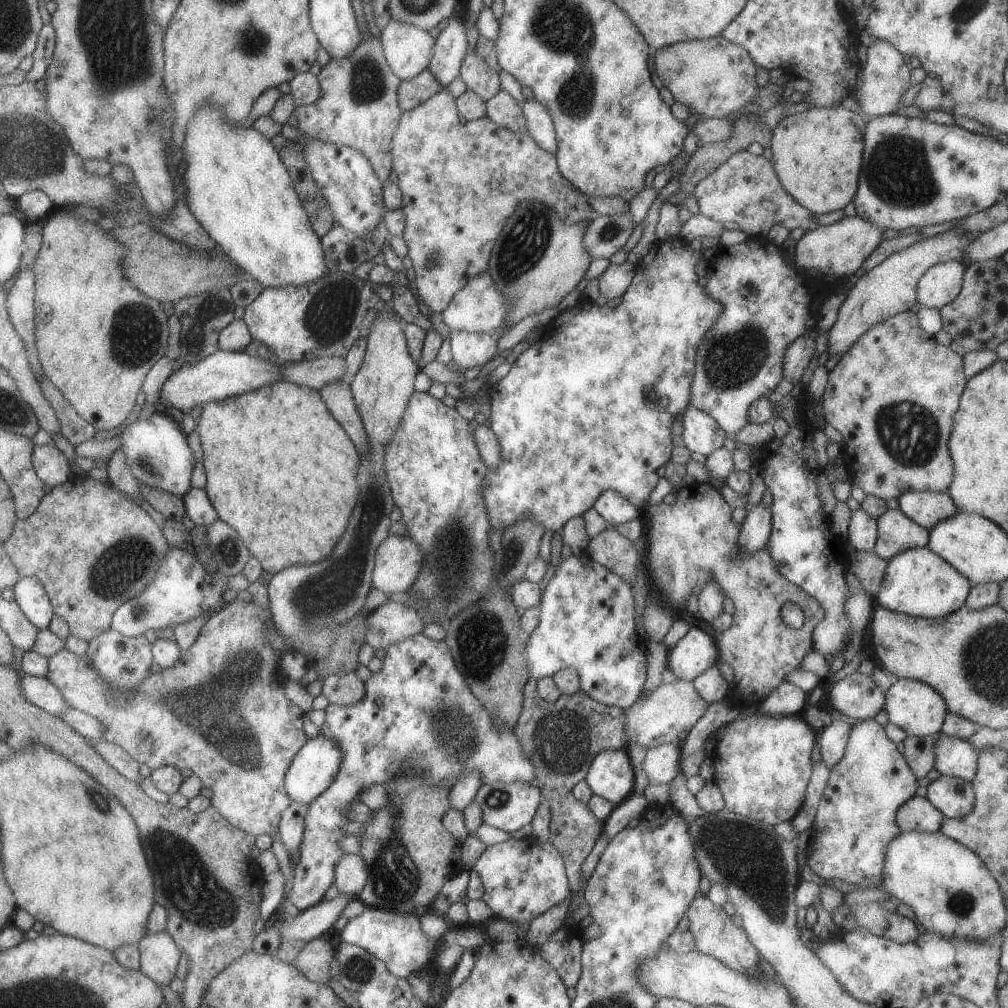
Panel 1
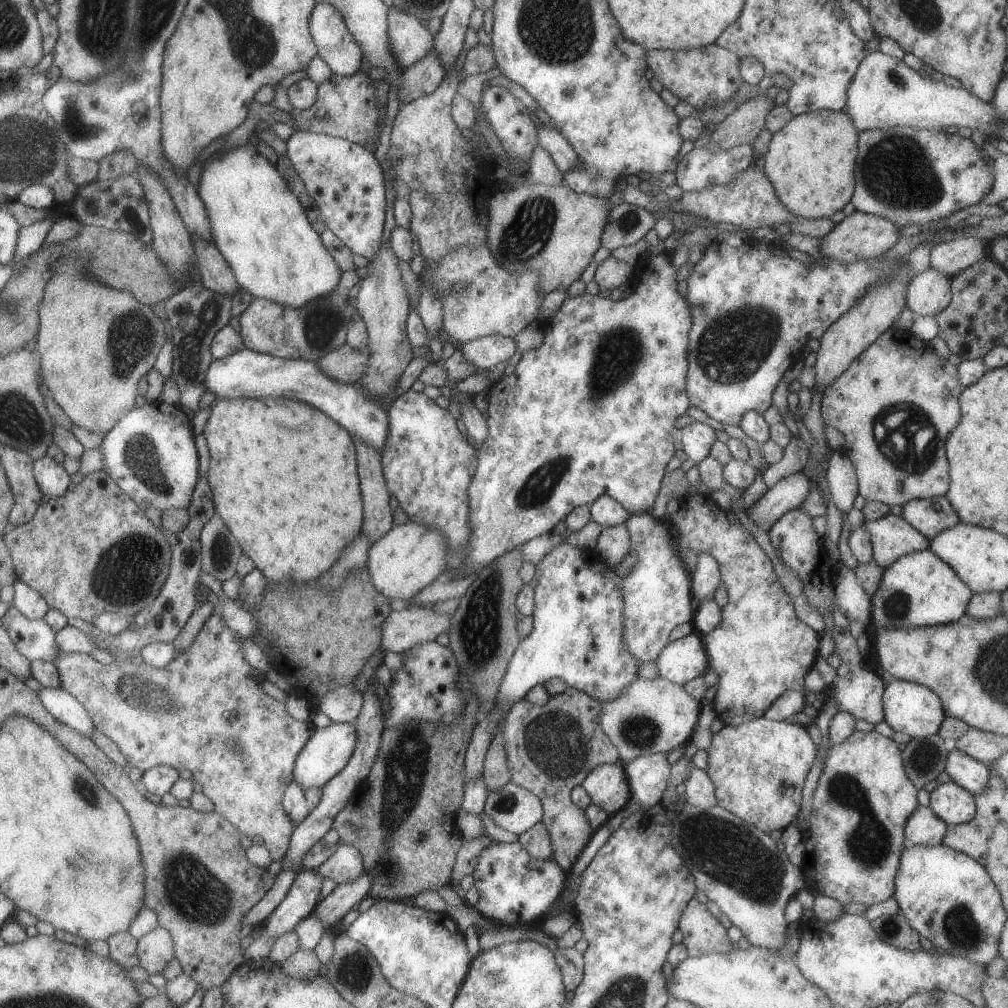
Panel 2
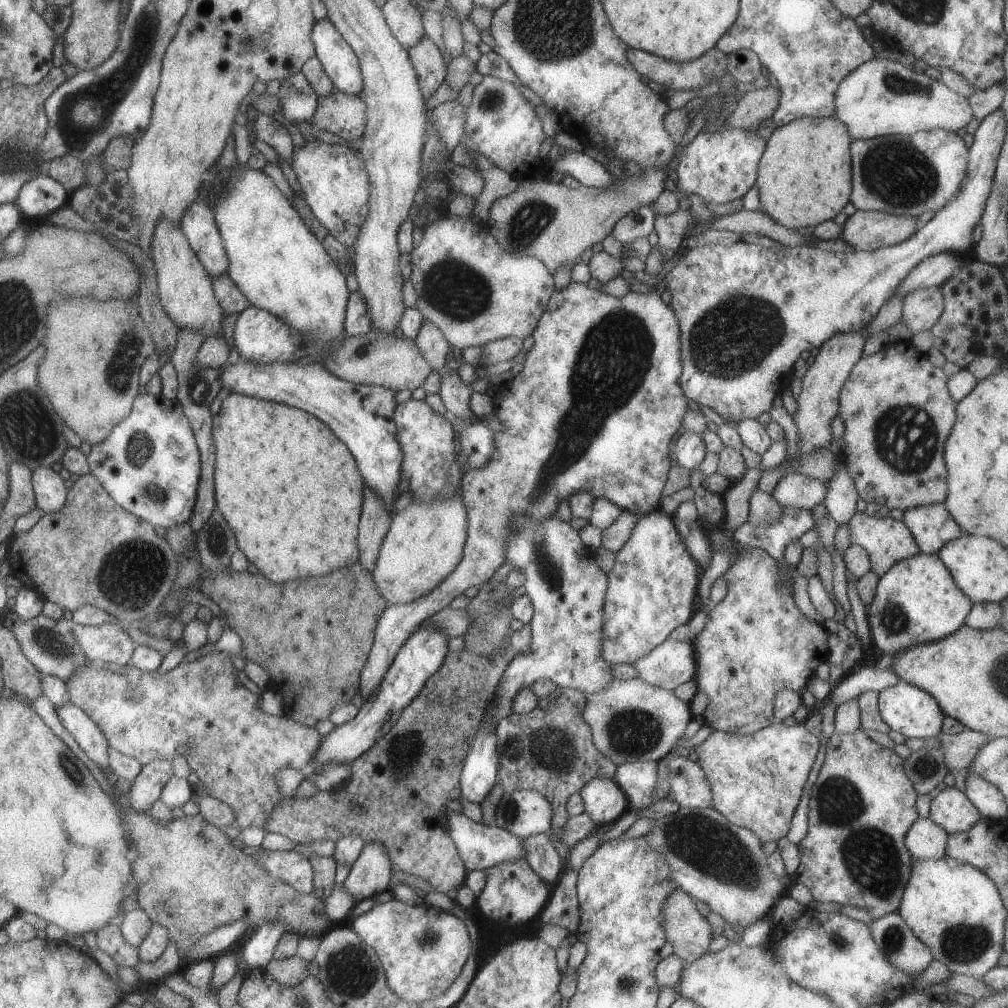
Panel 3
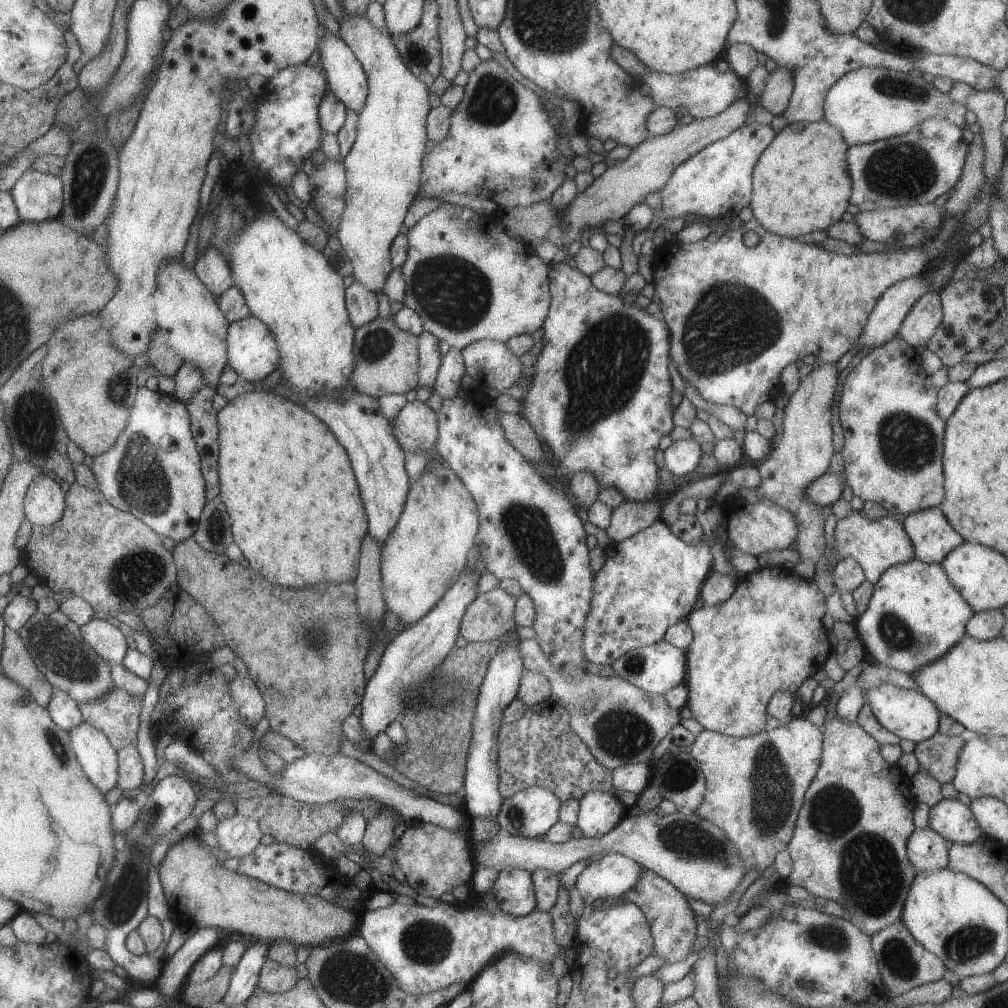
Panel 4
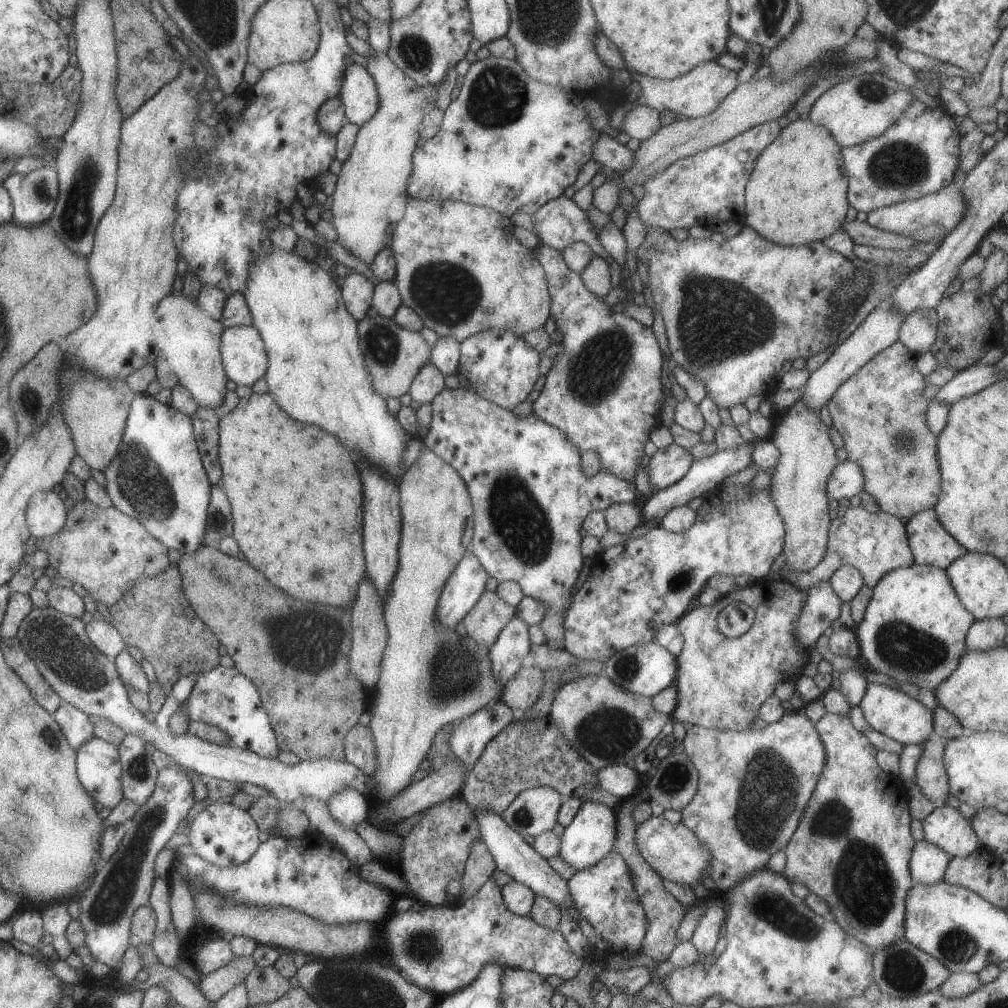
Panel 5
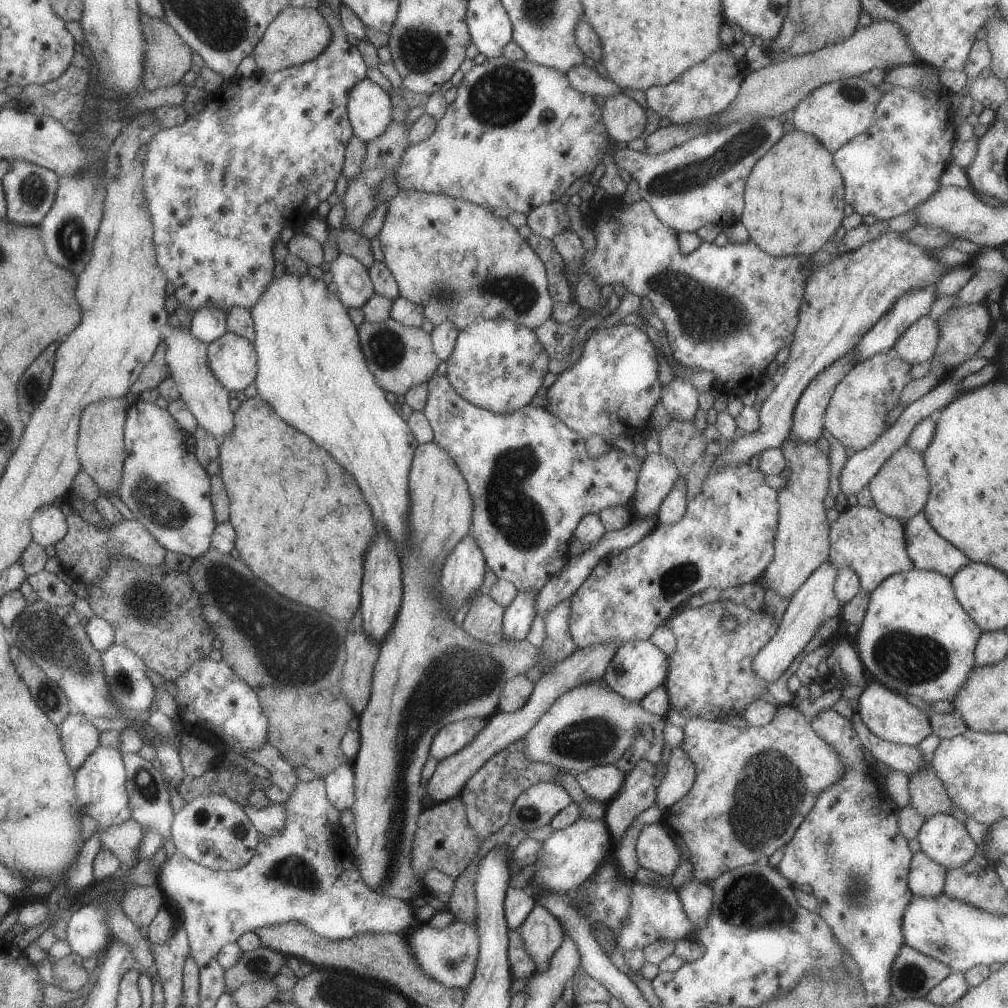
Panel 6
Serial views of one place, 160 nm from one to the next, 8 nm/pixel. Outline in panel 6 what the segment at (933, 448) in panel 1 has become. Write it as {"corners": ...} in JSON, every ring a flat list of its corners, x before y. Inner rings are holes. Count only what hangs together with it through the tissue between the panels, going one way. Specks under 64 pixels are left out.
{"corners":[[893,347,868,356,838,382,829,399,823,426,842,445,862,447,873,444,883,434,887,425,887,412,900,402,903,387,911,380,911,365,905,362],[907,443,900,446,879,467,875,476,867,484,874,506,887,516,907,522,925,506,929,496,930,482,927,467,924,465,922,452]]}

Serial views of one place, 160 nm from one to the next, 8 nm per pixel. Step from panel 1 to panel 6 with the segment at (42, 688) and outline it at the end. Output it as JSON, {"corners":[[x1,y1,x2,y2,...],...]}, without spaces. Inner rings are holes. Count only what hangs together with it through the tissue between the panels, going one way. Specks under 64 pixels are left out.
{"corners":[[97,746,84,758,81,766,74,771,75,794,79,804,85,806,85,812,98,824,99,830,105,830,112,824,121,824,130,818,126,774,119,750,111,747]]}

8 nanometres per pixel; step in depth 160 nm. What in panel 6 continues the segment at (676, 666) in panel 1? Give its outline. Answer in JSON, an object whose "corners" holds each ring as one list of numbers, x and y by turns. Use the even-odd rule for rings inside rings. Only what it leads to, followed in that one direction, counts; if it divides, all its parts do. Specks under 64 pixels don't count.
{"corners":[[650,640,625,641,617,646,615,654,607,663,603,680,622,697,640,701,648,692,664,684,669,674,669,657]]}

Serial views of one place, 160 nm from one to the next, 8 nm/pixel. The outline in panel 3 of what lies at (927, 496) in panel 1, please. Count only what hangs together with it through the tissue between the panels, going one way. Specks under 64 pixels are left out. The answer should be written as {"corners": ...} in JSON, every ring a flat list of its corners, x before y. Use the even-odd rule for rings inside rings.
{"corners":[[943,503,921,505,907,509,903,513,902,521,911,531,920,551,927,554,936,554,944,542,949,542,963,533]]}

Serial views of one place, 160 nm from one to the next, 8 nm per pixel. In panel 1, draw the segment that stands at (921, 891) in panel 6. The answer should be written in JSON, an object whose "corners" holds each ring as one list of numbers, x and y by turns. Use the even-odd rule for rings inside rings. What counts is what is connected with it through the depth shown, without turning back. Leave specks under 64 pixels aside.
{"corners":[[925,797,908,798,895,813,895,822,901,831,937,832,944,816]]}

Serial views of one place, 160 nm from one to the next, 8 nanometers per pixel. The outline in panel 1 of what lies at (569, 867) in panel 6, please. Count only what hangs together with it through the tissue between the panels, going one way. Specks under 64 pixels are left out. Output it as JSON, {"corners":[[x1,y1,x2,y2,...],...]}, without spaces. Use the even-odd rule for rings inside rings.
{"corners":[[626,749,604,750,588,766,586,777,592,794,611,804,619,804,633,791,633,770]]}

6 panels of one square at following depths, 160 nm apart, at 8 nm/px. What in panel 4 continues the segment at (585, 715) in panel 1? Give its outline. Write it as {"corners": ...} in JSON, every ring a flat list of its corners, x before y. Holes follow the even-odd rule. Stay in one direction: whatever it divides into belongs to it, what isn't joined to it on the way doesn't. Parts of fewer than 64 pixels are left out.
{"corners":[[553,695,528,706,525,712,512,723,503,723,498,728,498,791,502,798,527,787,541,787,555,795,562,803,567,799,578,801,587,791,613,792,612,771,593,758,585,743,571,730,568,710,561,706]]}

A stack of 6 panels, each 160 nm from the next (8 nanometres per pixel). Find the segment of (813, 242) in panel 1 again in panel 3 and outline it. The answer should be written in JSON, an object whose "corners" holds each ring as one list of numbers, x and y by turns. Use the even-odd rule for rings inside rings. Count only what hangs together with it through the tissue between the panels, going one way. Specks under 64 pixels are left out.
{"corners":[[856,210,841,225,840,238,853,251,872,251,906,241,915,230,916,217]]}

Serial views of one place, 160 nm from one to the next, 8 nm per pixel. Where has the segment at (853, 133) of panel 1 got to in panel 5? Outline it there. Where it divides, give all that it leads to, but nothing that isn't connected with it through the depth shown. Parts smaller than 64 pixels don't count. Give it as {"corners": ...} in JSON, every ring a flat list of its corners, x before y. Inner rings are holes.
{"corners":[[807,118,789,121,754,162,744,188,745,222,741,223,757,230,763,238,785,246,799,246,829,236,845,222,845,211,849,206,846,199,848,180,843,163,840,146,824,126,813,124]]}

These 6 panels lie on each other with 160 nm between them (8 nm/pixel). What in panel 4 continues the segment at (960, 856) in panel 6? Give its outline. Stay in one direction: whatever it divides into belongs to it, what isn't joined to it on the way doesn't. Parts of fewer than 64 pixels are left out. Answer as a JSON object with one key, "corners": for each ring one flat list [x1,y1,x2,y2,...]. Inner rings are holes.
{"corners":[[942,798,937,804,930,806,928,809,928,826,950,843,967,844,982,834,970,807,957,799]]}

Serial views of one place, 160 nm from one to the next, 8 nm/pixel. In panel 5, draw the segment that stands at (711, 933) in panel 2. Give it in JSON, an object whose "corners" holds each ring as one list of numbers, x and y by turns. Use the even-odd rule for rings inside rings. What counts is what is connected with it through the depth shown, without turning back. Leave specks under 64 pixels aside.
{"corners":[[639,786,638,790,629,800,620,800,614,808,616,814,616,840,614,850,623,857,625,864,629,867,634,891,636,892,638,901,643,907,647,919,648,925,640,946,641,952,645,954,645,956,652,958,653,961,659,963,664,962,669,954,671,954,674,946,680,942,676,932,686,912,684,906,663,887,663,883,661,883,662,878,643,860,643,857,636,849,633,838,636,824,631,818,630,812,639,801,647,801,644,786]]}

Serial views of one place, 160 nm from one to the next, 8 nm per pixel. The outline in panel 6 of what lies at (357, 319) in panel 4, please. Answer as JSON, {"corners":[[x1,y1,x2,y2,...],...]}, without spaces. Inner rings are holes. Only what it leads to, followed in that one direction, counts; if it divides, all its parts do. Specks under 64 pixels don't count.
{"corners":[[338,254,325,268,331,273,333,284,336,286,338,299,346,307,361,308,375,294,371,279,368,275,368,269,354,257]]}

